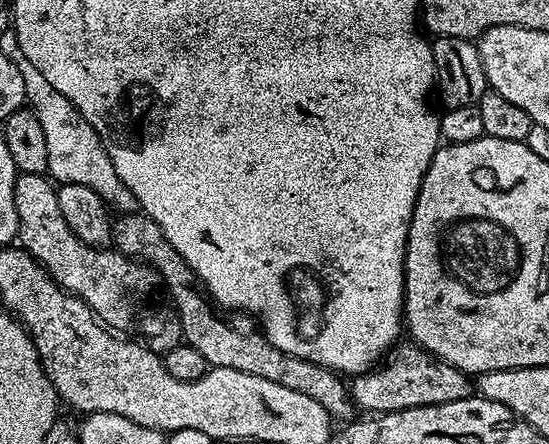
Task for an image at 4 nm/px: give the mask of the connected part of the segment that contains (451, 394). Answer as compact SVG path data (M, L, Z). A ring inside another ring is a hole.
M399 342L394 345L388 358L370 369L353 377L353 382L349 385L350 399L354 401L359 409L362 408L366 414L381 414L384 412L399 412L409 408L419 408L420 406L436 406L444 402L456 402L463 400L465 396L471 395L472 380L467 373L462 372L456 366L445 364L440 359L432 358L430 353L424 351L413 342Z

